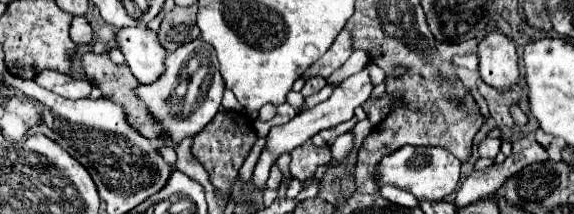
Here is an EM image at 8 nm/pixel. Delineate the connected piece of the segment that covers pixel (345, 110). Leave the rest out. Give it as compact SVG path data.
M366 65L363 71L359 71L357 75L345 79L339 87L335 87L333 93L331 93L331 97L329 97L327 101L319 103L317 107L313 107L313 109L309 109L309 111L297 113L297 115L295 115L289 123L285 123L285 125L273 127L273 129L269 131L269 135L267 135L267 145L265 145L265 149L263 149L261 157L259 157L259 163L257 163L255 171L253 171L253 185L255 185L255 189L259 189L259 191L265 189L265 183L267 183L267 179L269 179L269 169L271 169L271 165L275 163L275 159L279 159L283 153L291 153L297 145L301 145L301 143L305 143L307 139L311 139L317 131L331 129L331 127L339 125L339 123L343 123L343 121L353 119L353 111L371 97L371 91L373 91L373 83L371 83L371 79L369 79L369 70Z

